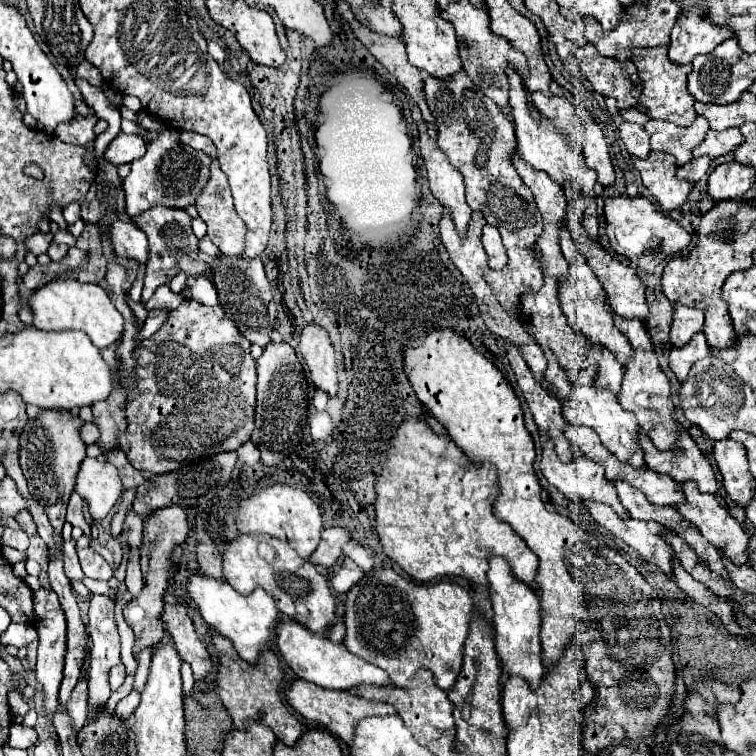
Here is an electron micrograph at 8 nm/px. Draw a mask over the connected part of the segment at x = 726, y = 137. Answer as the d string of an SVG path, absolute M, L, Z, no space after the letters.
M726 128L722 132L718 130L708 130L704 142L700 146L694 148L694 156L710 156L710 158L718 158L722 154L728 154L732 150L736 150L742 144L742 134L738 128Z

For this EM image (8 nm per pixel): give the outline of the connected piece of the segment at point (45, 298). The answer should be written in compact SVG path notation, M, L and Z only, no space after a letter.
M74 278L50 282L34 292L30 298L30 308L34 310L34 328L48 332L82 330L90 336L92 344L98 348L108 348L120 340L124 332L124 318L112 304L110 296L98 284L80 284Z

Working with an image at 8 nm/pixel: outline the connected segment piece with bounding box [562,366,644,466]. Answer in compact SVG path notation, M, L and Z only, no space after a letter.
M588 366L579 374L576 389L573 389L573 394L568 400L568 406L563 406L562 414L565 420L572 422L572 424L582 424L592 428L594 432L598 432L602 444L618 456L618 460L630 460L630 464L640 466L644 464L642 460L642 448L638 448L636 442L636 430L638 430L638 422L634 420L634 414L624 410L616 398L614 392L606 390L606 388L599 390L594 385L594 379L598 374L598 366Z

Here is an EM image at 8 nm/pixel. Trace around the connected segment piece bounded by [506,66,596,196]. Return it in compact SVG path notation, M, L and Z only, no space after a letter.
M506 68L506 76L510 82L510 108L512 108L512 116L514 116L514 130L516 130L516 144L518 144L518 154L536 170L544 170L550 174L552 180L556 180L558 184L570 180L570 184L574 186L576 192L594 196L594 182L596 182L596 172L590 170L584 162L584 156L580 156L576 150L570 148L568 144L568 136L558 132L558 128L554 124L550 124L550 118L546 118L544 114L536 114L532 112L530 104L528 104L528 96L526 90L522 88L522 78L514 68Z

